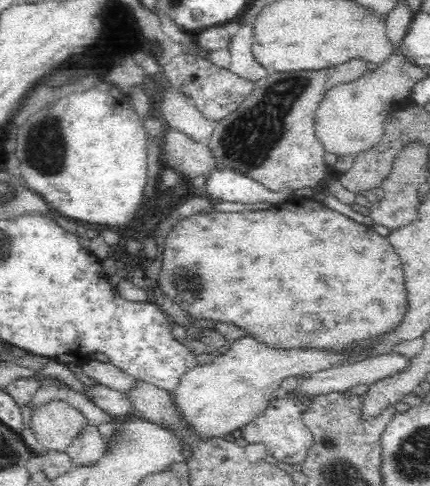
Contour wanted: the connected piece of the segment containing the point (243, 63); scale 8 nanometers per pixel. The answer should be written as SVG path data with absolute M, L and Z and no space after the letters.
M242 25L230 41L231 63L229 70L238 77L256 84L260 79L266 79L269 71L256 63L251 52L253 28Z

